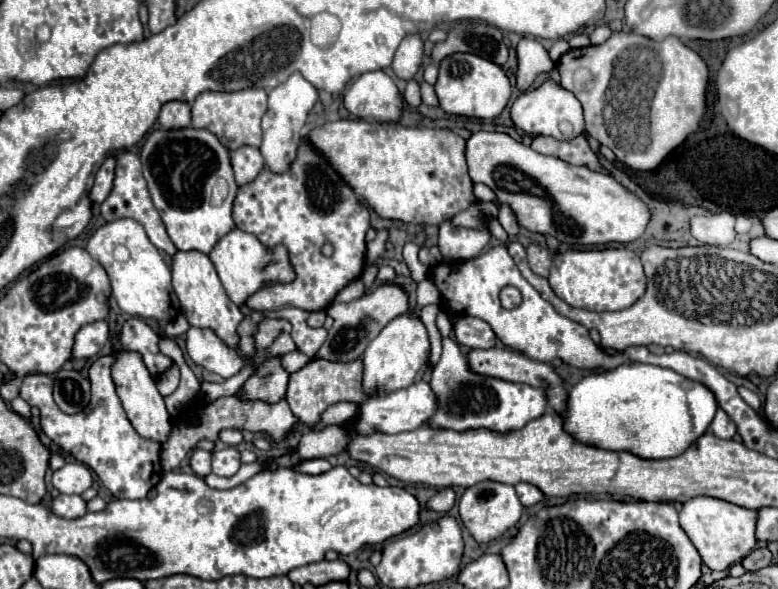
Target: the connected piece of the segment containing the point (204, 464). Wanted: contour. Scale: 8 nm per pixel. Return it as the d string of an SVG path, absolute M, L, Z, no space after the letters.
M195 448L191 452L191 470L197 474L197 476L207 476L211 474L211 452L207 450L201 450L201 448Z

